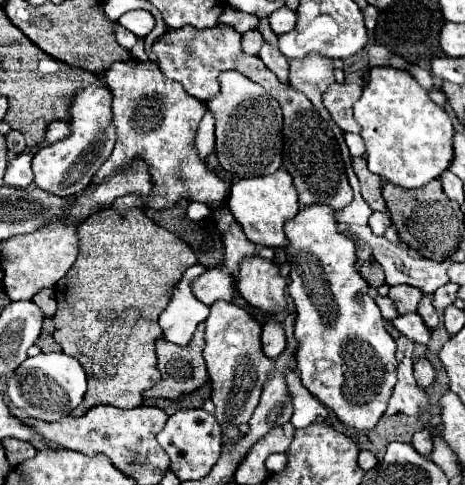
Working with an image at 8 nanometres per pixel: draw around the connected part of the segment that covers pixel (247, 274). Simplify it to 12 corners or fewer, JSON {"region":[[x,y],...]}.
{"region":[[246,257],[240,295],[266,315],[286,309],[280,267]]}

